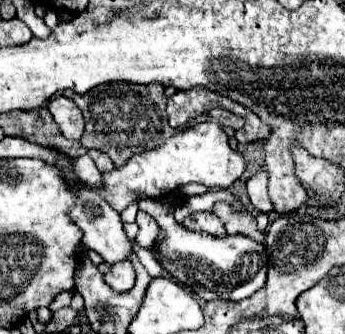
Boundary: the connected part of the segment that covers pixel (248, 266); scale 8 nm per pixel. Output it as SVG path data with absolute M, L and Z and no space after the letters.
M143 199L139 201L139 207L153 215L161 230L167 231L167 237L157 245L157 259L161 265L179 283L193 287L201 299L241 301L267 283L267 251L261 243L245 239L243 235L227 235L225 239L217 239L203 231L187 231L173 219L173 206L167 203L167 199Z

